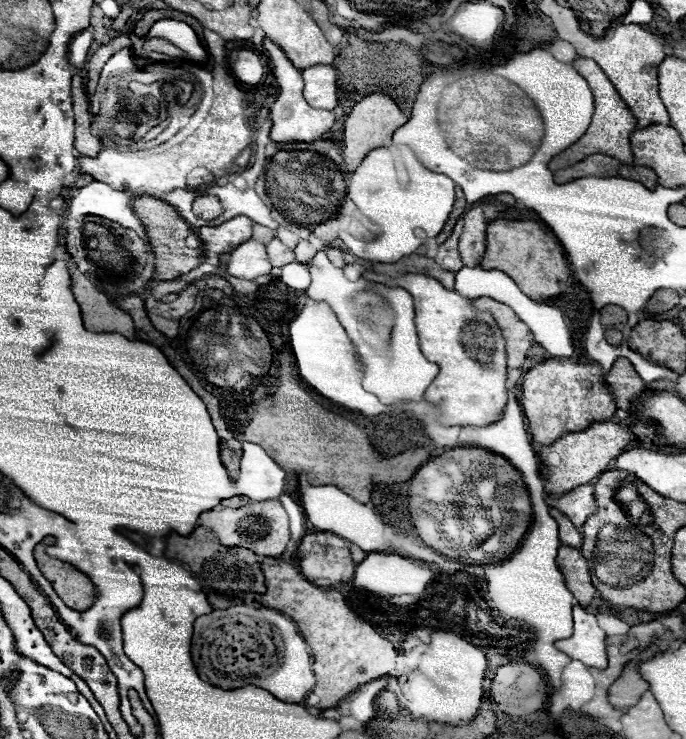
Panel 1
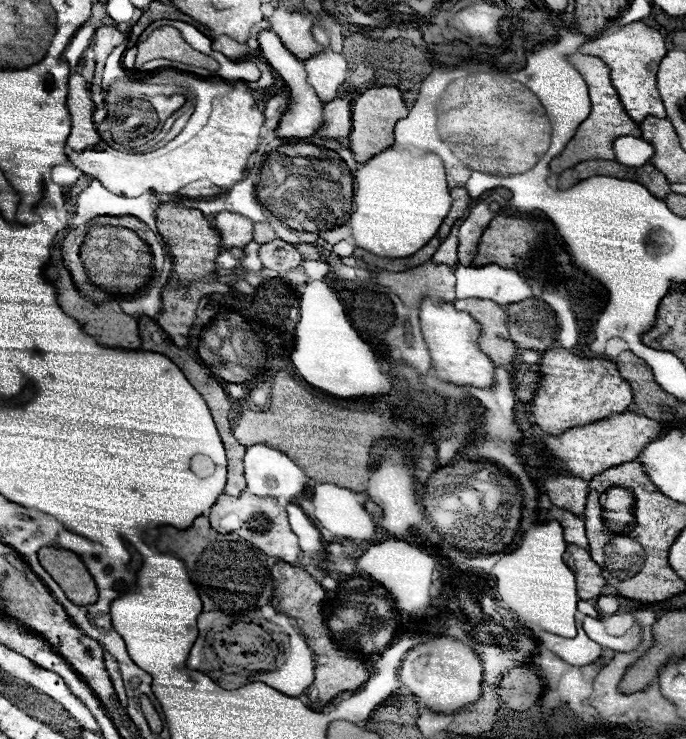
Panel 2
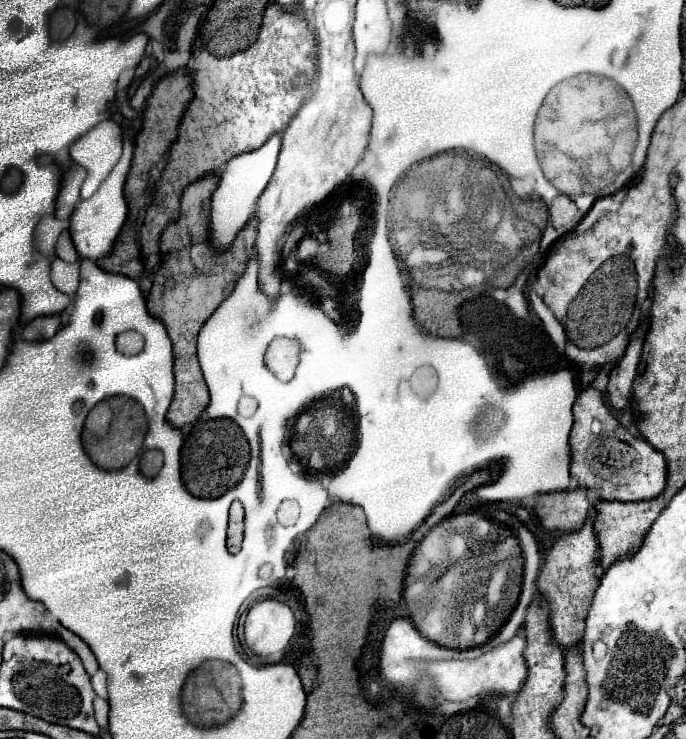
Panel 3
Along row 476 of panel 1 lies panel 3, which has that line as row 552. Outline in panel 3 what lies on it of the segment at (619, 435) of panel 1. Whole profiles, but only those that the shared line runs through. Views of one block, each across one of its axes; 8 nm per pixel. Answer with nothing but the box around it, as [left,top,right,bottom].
[538,510,598,648]

